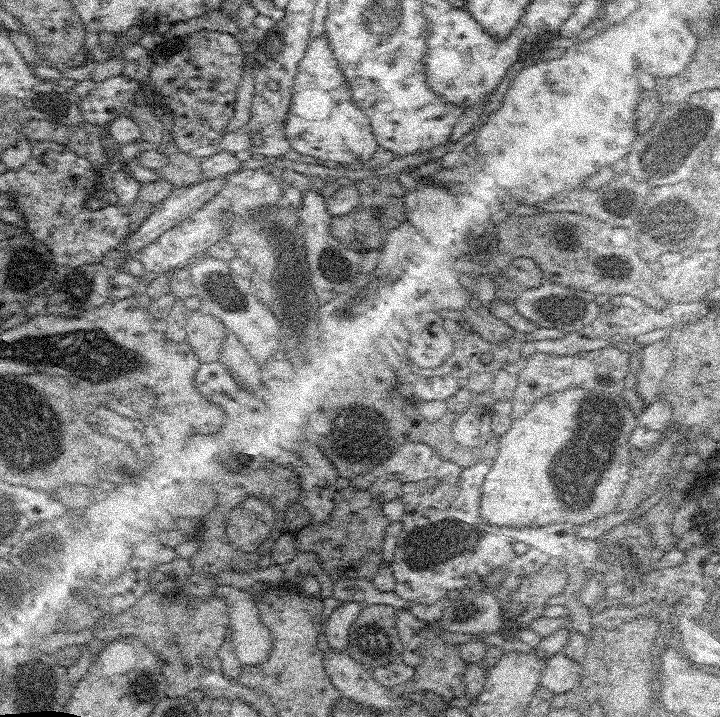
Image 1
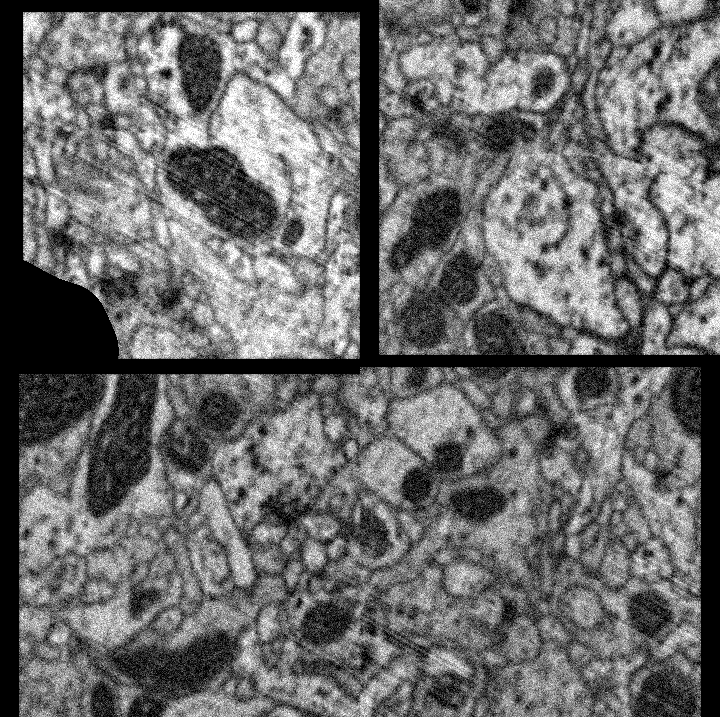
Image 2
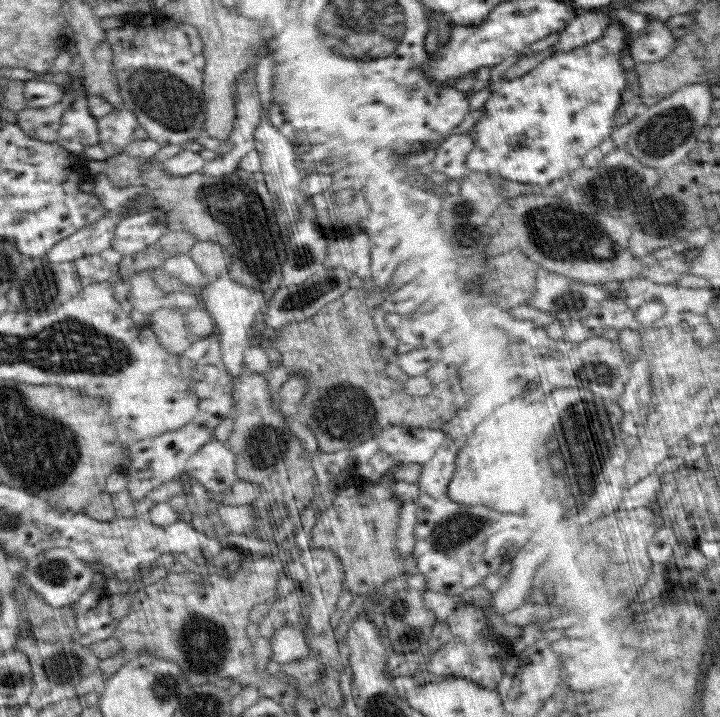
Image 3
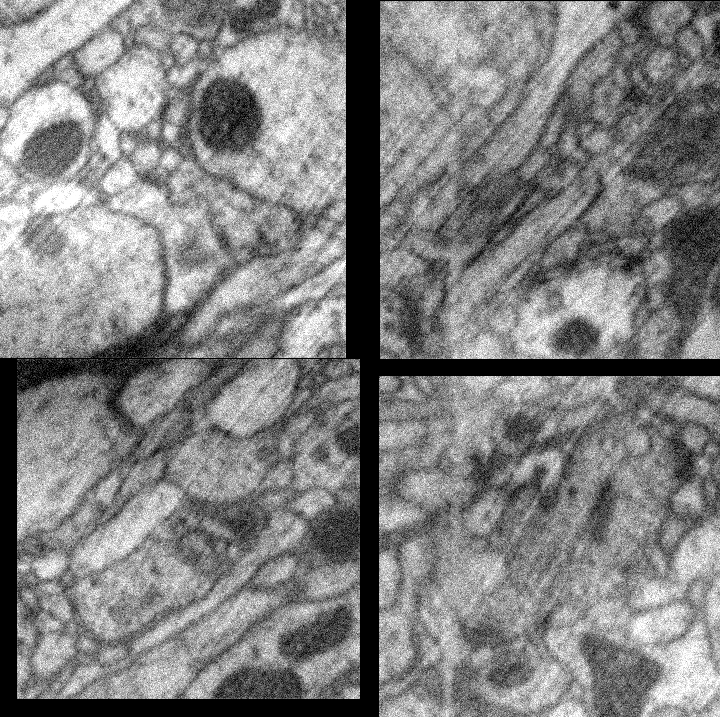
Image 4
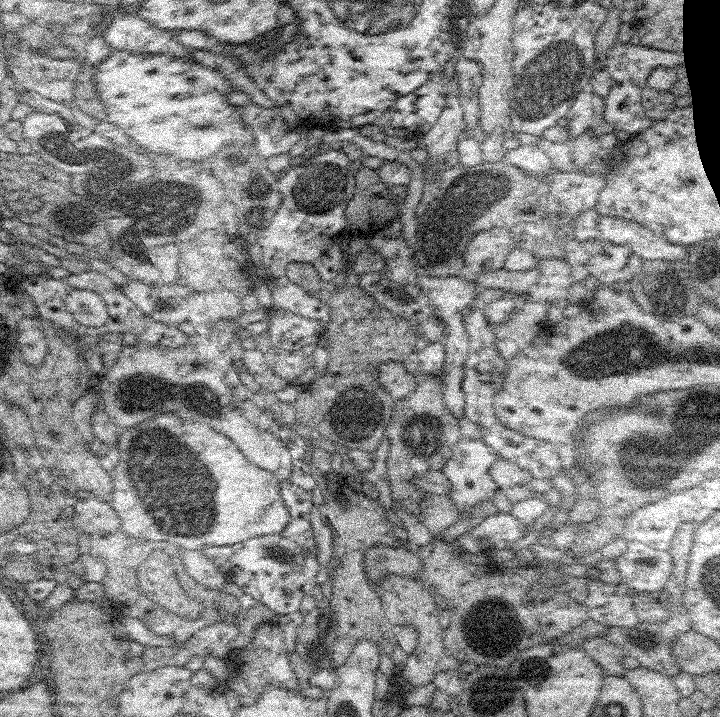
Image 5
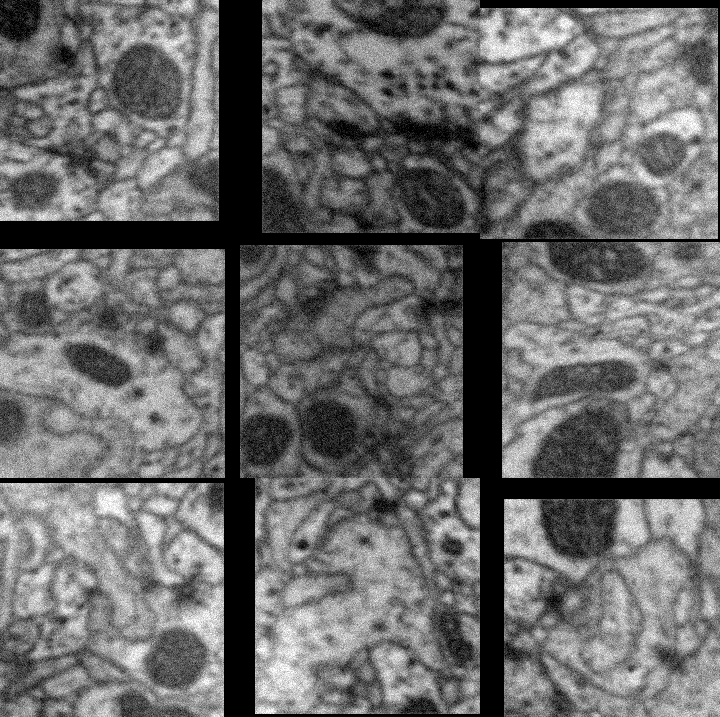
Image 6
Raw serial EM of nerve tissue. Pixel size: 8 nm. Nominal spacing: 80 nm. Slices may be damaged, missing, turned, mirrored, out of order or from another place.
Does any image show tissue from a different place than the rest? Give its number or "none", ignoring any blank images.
4

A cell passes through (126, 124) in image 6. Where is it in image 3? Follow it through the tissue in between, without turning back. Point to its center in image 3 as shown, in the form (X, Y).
(116, 129)

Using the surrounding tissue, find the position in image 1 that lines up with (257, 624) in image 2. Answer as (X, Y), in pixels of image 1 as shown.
(222, 181)

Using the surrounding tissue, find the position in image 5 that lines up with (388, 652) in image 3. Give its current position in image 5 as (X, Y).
(339, 669)

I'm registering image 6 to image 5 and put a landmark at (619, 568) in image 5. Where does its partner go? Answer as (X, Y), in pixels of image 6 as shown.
(61, 588)

